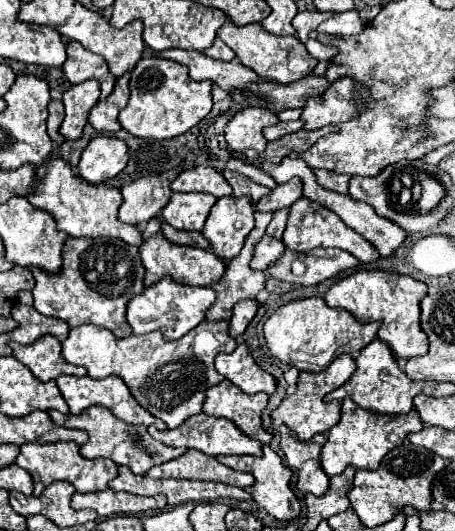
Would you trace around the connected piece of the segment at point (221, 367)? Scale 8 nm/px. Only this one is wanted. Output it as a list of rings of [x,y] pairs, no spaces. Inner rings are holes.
[[[244,343],[238,345],[236,351],[230,355],[220,353],[216,357],[216,371],[232,381],[236,387],[240,387],[244,393],[264,391],[272,395],[276,391],[276,379],[256,365]]]

